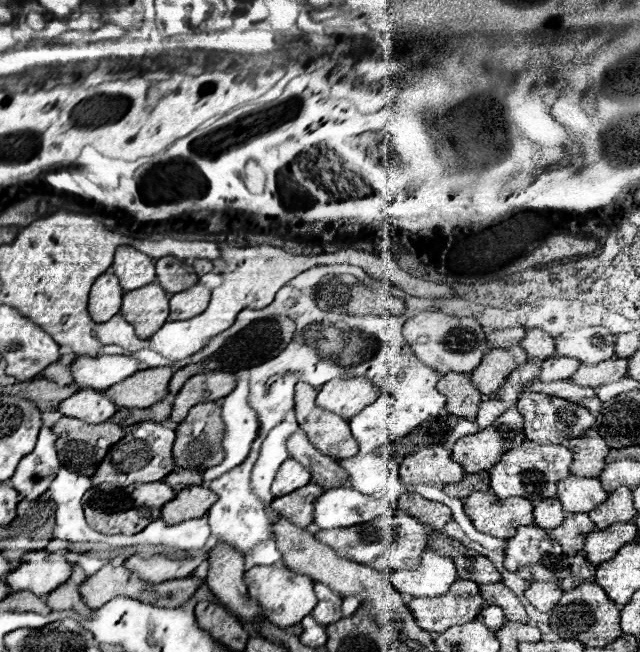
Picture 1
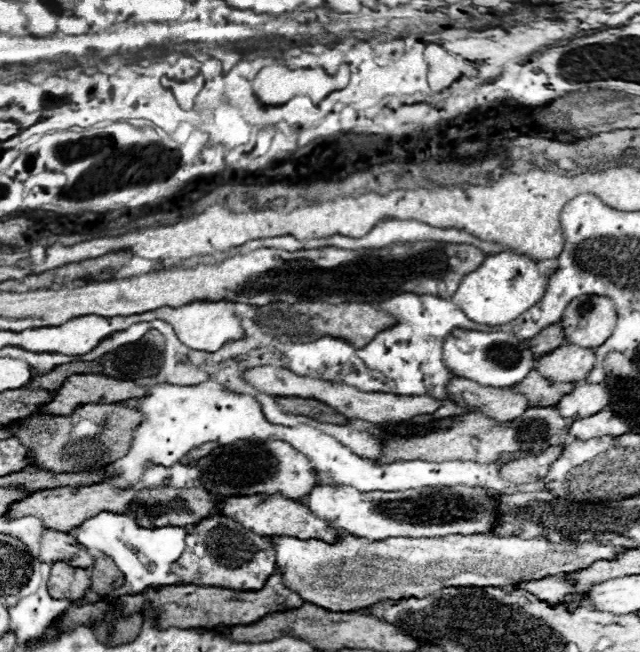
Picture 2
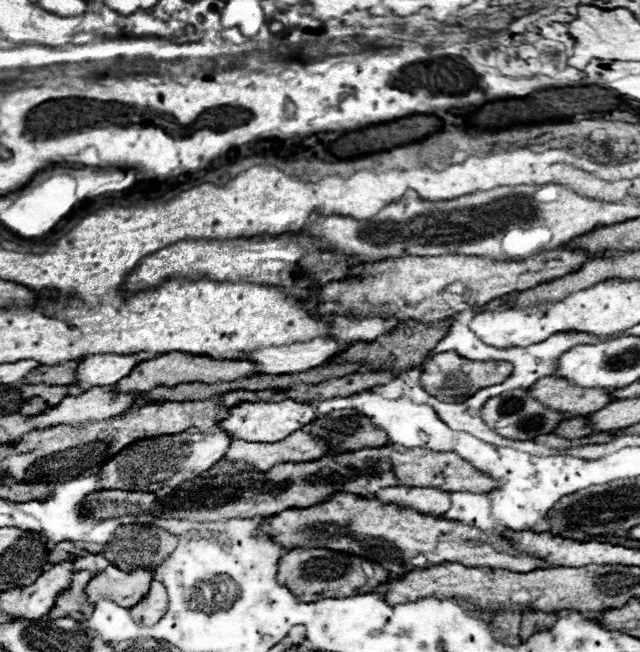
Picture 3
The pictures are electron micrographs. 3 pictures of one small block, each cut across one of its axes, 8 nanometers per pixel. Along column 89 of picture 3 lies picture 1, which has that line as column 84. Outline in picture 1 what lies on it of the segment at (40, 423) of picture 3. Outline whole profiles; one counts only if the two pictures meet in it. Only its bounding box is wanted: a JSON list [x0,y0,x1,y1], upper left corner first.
[60,390,120,424]

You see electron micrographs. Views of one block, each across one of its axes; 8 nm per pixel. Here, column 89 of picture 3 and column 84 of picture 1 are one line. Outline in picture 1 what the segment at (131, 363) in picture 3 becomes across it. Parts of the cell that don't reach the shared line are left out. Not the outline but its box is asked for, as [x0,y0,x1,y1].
[72,356,140,390]

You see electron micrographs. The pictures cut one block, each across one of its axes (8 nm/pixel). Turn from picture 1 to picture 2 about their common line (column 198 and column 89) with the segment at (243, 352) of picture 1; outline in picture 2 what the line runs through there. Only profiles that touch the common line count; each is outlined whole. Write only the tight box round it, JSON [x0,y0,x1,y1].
[26,330,164,390]

